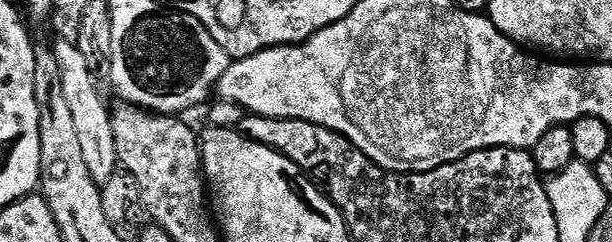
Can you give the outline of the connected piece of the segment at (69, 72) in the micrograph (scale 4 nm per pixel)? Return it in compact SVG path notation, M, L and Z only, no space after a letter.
M55 41L52 49L56 56L56 64L60 64L60 84L64 88L64 96L72 111L76 123L76 133L80 139L80 149L84 161L88 164L88 172L92 172L92 180L104 183L119 169L120 163L116 152L116 140L112 132L112 110L106 107L102 94L98 91L99 83L88 70L87 61L80 48L73 42Z

